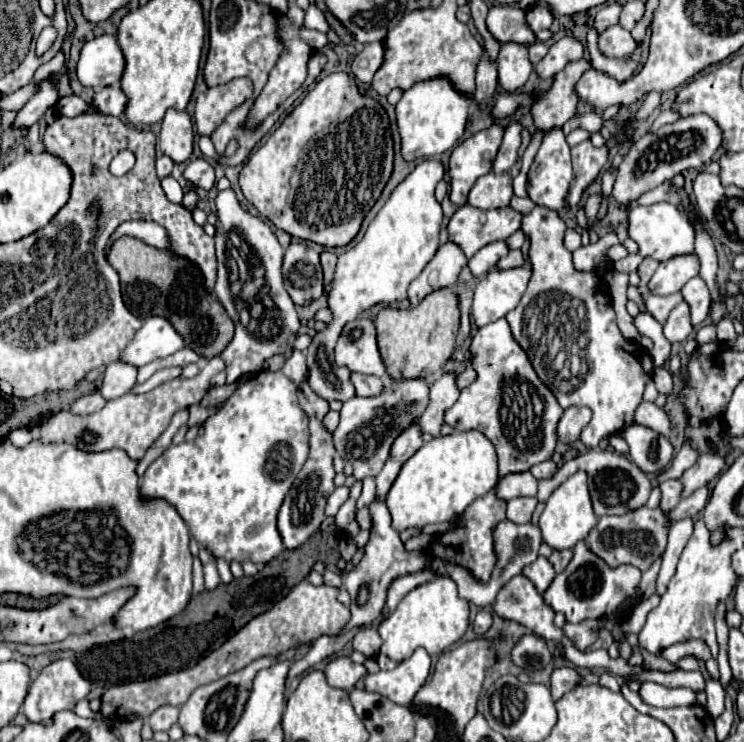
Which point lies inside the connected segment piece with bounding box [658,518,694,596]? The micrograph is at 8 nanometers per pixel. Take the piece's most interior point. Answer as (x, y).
(682, 530)

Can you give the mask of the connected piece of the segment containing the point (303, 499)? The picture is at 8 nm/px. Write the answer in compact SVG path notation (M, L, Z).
M302 382L298 386L298 398L300 398L302 410L310 418L310 456L308 456L306 464L302 466L300 474L296 476L294 486L286 494L284 504L282 504L280 514L278 514L278 530L280 530L284 546L288 550L294 550L300 544L304 544L320 528L320 524L324 520L326 498L334 490L334 466L332 466L332 458L334 458L336 450L334 450L332 434L322 424L322 418L330 410L328 402L324 398L320 398L316 392L312 392L312 388L308 386L308 382Z

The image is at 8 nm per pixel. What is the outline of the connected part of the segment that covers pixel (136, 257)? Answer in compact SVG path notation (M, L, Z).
M122 236L112 244L108 262L120 274L122 300L126 308L132 314L138 314L140 320L148 318L148 314L168 318L170 324L174 324L174 330L182 334L184 342L206 360L218 356L232 340L234 324L230 316L222 306L218 306L216 296L204 290L202 274L184 258L172 256L170 250L152 248L138 238Z

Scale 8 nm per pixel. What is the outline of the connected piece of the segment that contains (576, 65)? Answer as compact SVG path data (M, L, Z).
M576 60L556 74L552 88L542 94L540 102L532 106L536 130L542 130L546 134L550 132L550 128L562 128L562 124L576 114L578 98L574 94L574 84L588 68L590 68L588 60Z

